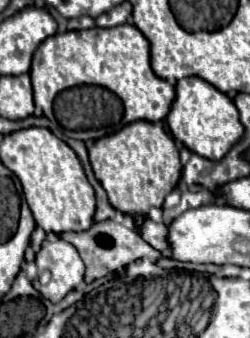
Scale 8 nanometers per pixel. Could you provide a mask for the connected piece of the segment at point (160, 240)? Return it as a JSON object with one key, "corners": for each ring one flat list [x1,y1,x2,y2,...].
{"corners":[[145,219,145,223,137,231,151,247,155,247,161,253,169,253,169,249,171,249,171,245,167,241,169,229,167,229,165,223,155,223,151,219]]}

